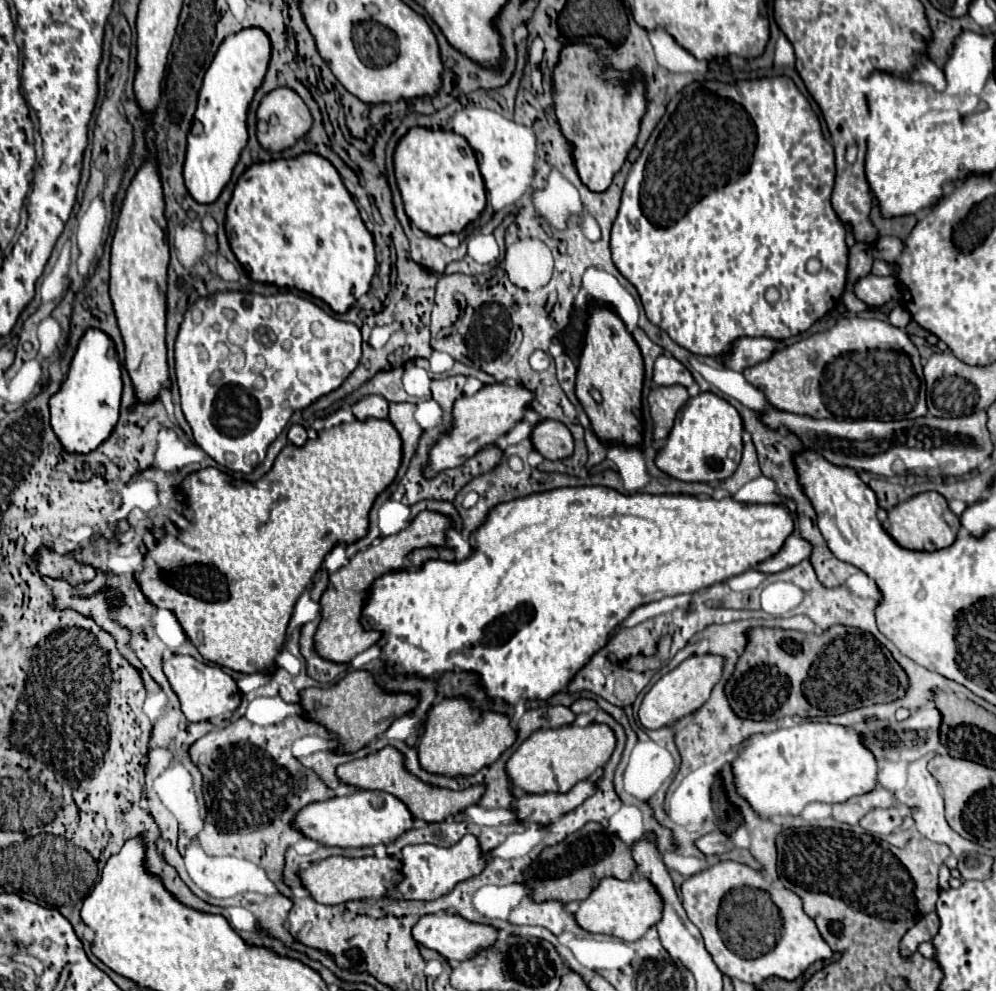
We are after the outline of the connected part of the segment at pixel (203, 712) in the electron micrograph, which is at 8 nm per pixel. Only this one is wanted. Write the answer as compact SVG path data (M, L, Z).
M163 655L163 673L171 685L171 689L177 693L181 711L189 721L209 721L219 715L233 713L237 705L241 703L241 693L235 685L235 681L221 671L217 665L205 665L193 657L187 655Z

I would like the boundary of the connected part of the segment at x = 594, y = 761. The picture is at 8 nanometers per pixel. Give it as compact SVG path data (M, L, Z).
M591 723L587 727L565 725L559 729L541 729L525 739L505 763L505 773L513 787L525 793L567 793L575 783L601 769L615 749L615 735L607 725Z

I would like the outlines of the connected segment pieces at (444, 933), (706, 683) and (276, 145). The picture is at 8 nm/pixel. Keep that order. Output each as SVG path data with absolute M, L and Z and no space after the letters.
M445 911L433 913L433 915L423 915L413 925L411 935L413 935L413 939L419 945L437 951L449 963L469 959L471 955L475 955L475 951L479 951L479 949L489 947L491 943L495 943L495 927L491 927L491 925L479 925L479 923L469 923L463 917L453 915L453 913L445 913Z
M693 655L685 659L679 667L665 673L659 683L655 683L643 697L643 703L639 707L639 723L645 729L661 729L683 719L689 713L695 713L709 699L713 685L721 677L721 669L723 659L719 659L719 655Z
M277 87L269 91L257 109L257 139L267 151L283 151L301 139L313 125L313 117L303 99L289 87Z

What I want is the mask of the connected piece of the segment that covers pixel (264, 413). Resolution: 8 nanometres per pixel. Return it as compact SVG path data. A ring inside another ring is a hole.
M219 291L207 297L199 297L187 311L183 317L183 323L179 327L179 335L175 341L175 375L177 375L177 385L179 385L179 393L181 393L181 409L185 413L185 419L189 421L191 429L193 429L193 439L197 441L197 445L209 455L213 457L219 465L225 465L231 471L239 471L239 473L249 473L253 471L259 463L263 463L267 447L273 443L273 439L285 429L285 425L289 423L291 415L297 409L305 409L307 405L311 405L315 399L319 399L321 395L327 395L329 391L337 389L347 375L359 365L361 359L361 331L355 323L349 321L339 321L335 317L331 317L329 313L325 313L321 307L317 307L315 303L293 295L293 293L277 293L277 295L259 295L259 293L241 293L241 291ZM259 339L267 339L267 345L263 345Z

